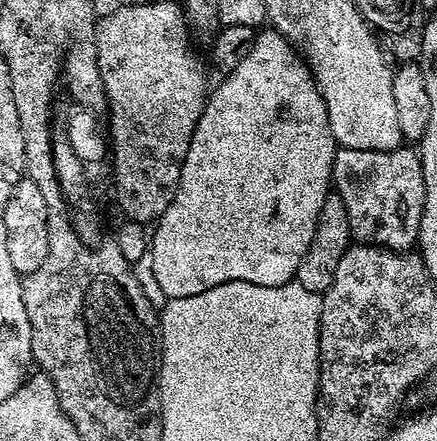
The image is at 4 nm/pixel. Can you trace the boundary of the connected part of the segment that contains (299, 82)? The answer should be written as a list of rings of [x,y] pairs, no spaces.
[[[270,27],[264,28],[262,31],[254,34],[251,50],[241,59],[241,63],[237,64],[237,67],[233,67],[230,73],[226,74],[222,80],[223,82],[216,89],[214,86],[210,90],[207,105],[203,108],[201,119],[193,131],[193,139],[189,143],[189,155],[185,155],[185,163],[181,167],[181,179],[177,187],[177,195],[173,195],[173,203],[169,203],[169,207],[165,207],[165,211],[159,217],[158,221],[154,222],[153,229],[155,229],[155,234],[152,232],[149,237],[149,252],[153,257],[154,274],[158,280],[158,285],[162,288],[168,299],[173,297],[188,297],[189,295],[201,295],[201,291],[209,291],[209,287],[217,287],[226,281],[248,281],[249,283],[257,283],[261,287],[277,287],[278,285],[284,285],[285,283],[296,280],[299,268],[301,267],[301,259],[305,259],[305,251],[309,251],[309,243],[313,239],[313,231],[317,227],[317,215],[321,215],[321,203],[325,203],[328,193],[332,192],[333,189],[331,172],[333,171],[333,159],[335,158],[337,146],[335,144],[335,136],[329,131],[329,115],[325,107],[325,99],[317,87],[314,75],[311,74],[311,68],[309,68],[306,61],[297,52],[294,45],[290,45],[276,29]]]

